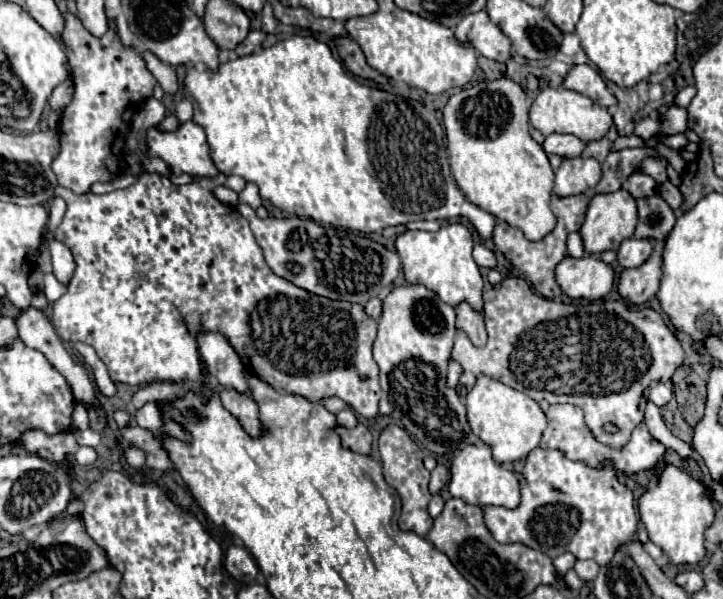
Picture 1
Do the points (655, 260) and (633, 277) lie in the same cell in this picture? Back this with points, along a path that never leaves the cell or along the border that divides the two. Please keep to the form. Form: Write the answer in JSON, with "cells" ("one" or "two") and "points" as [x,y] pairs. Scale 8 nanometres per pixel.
{"cells":"one","points":[[649,276]]}

